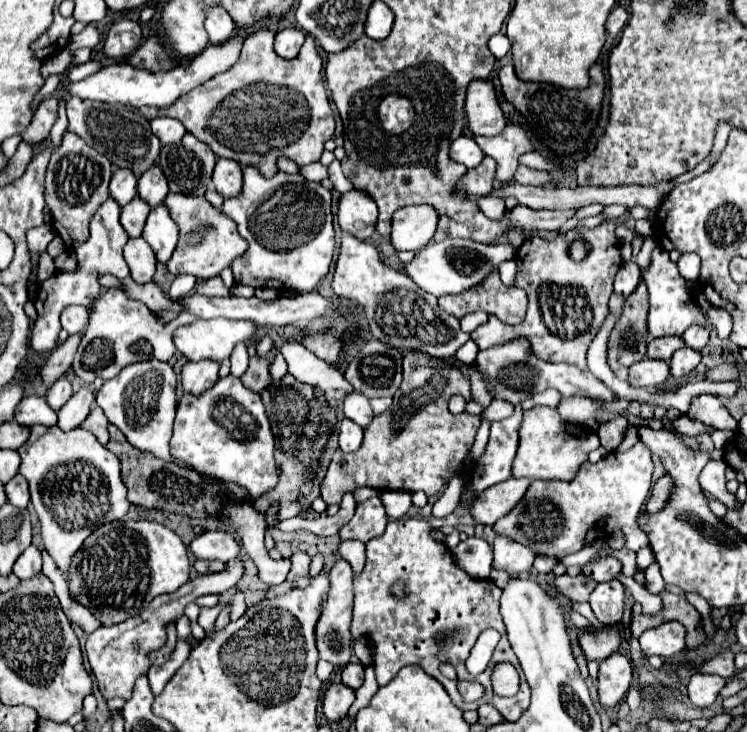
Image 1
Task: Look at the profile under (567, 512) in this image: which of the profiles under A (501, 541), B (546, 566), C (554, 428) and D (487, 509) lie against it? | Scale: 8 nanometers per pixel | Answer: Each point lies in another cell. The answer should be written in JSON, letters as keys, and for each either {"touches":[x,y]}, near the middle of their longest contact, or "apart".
{"A":{"touches":[519,541]},"B":{"touches":[548,556]},"C":{"touches":[561,479]},"D":{"touches":[516,505]}}

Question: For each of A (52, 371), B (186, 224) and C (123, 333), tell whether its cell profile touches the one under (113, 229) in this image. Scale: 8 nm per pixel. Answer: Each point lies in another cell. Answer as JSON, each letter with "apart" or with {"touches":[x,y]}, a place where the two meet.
{"A":{"touches":[52,349]},"B":"apart","C":{"touches":[96,299]}}

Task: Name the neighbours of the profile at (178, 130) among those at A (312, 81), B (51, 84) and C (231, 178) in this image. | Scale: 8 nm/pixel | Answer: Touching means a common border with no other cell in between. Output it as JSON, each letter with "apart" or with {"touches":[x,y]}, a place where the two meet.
{"A":{"touches":[172,117]},"B":"apart","C":"apart"}

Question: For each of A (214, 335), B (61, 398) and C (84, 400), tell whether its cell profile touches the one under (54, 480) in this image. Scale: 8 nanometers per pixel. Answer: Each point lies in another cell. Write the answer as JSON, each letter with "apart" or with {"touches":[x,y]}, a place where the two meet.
{"A":"apart","B":"apart","C":{"touches":[67,430]}}

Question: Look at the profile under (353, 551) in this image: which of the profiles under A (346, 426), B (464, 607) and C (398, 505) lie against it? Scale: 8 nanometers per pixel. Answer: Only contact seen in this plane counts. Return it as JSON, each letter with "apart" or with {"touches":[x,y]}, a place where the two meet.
{"A":"apart","B":{"touches":[364,561]},"C":"apart"}

